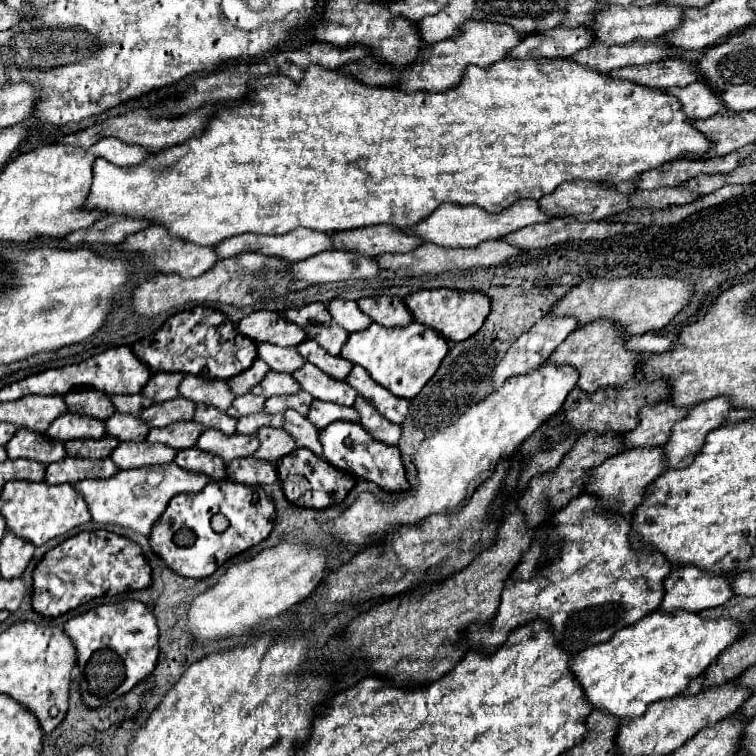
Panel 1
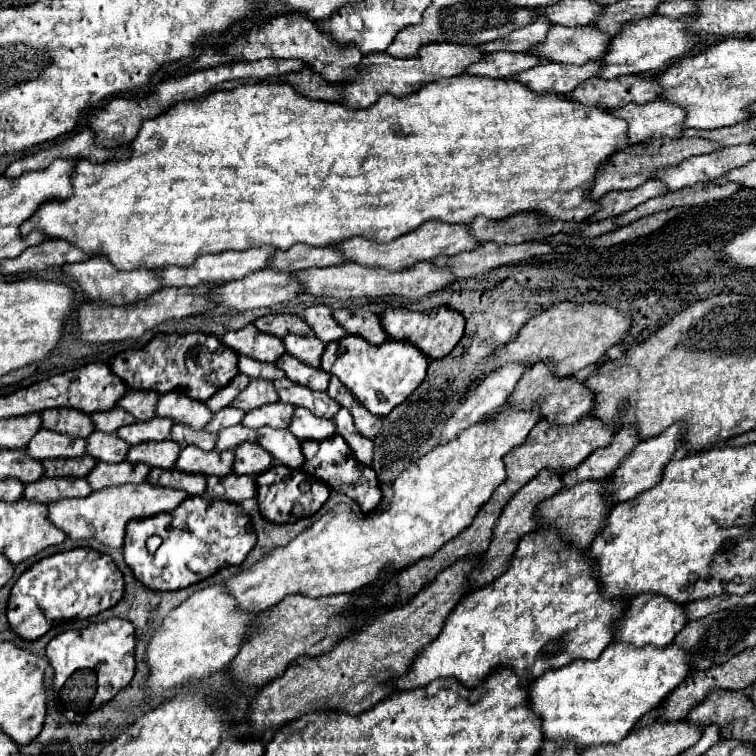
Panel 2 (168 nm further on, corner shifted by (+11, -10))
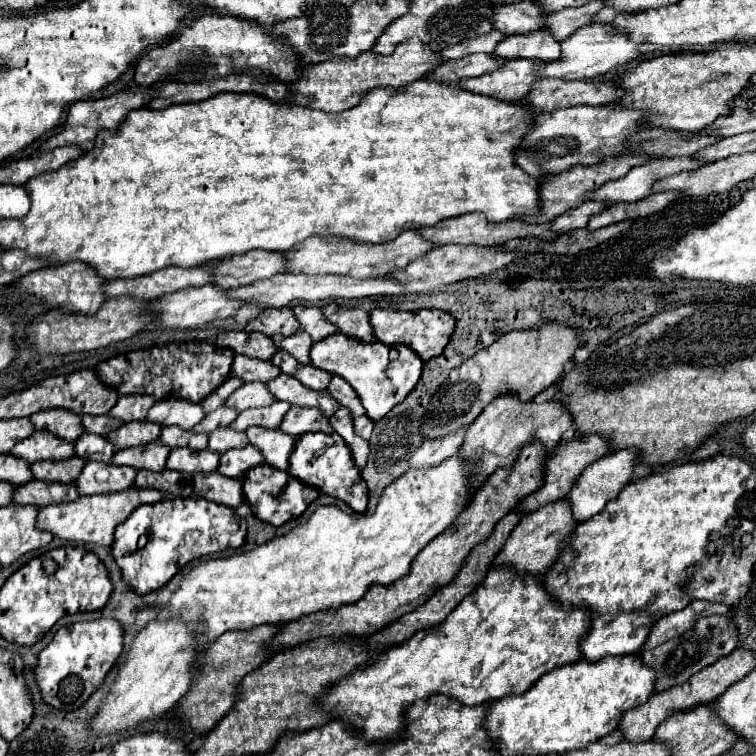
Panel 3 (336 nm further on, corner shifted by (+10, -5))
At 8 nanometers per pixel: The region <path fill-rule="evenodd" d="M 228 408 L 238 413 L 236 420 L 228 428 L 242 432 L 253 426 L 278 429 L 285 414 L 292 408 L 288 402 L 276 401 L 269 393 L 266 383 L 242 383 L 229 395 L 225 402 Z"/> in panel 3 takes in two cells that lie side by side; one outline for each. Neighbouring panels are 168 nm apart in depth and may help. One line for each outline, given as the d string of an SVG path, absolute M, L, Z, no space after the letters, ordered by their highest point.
M250 382L242 383L242 386L229 395L225 402L228 408L234 408L237 413L248 408L266 407L273 403L274 396L269 393L266 383Z
M276 400L266 407L248 408L239 412L236 420L233 420L228 428L238 432L248 430L253 426L278 429L283 417L291 408L288 402Z

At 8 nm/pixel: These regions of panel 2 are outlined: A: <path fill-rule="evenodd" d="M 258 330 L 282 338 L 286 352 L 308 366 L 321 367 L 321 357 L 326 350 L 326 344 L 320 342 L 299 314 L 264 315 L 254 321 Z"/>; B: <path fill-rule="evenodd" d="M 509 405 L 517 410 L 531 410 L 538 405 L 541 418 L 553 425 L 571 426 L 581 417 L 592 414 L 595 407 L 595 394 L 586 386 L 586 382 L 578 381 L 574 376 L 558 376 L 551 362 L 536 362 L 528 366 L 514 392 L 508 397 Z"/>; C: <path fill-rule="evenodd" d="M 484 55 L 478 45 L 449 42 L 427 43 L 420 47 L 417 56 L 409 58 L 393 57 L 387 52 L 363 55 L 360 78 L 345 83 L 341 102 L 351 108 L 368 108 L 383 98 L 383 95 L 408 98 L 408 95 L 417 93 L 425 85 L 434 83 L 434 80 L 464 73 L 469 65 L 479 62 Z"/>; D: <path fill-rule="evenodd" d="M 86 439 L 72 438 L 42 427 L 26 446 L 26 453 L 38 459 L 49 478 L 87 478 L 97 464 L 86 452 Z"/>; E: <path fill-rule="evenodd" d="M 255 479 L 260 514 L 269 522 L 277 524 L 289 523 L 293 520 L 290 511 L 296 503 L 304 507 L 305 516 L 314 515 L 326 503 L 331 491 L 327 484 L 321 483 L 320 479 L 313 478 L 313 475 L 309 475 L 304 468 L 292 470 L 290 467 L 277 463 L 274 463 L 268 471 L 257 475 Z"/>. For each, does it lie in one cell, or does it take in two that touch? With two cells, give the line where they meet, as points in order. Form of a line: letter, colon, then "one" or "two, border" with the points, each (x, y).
A: two, border (312, 334), (300, 335), (291, 333), (286, 334), (282, 338)
B: one
C: one
D: two, border (86, 454), (65, 458), (44, 458), (42, 461)
E: one

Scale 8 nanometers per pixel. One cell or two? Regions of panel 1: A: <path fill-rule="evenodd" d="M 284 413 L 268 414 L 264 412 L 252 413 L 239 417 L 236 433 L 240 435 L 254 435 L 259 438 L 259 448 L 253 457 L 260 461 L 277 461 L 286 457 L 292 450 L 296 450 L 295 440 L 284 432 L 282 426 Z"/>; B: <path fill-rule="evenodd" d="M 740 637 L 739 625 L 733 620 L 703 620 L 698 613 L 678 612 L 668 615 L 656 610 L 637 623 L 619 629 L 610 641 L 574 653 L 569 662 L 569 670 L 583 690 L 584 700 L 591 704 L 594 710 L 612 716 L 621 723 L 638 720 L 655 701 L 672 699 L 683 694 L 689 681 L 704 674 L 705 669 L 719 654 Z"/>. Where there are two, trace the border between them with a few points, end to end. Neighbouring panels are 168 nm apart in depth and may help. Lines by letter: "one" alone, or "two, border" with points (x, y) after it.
A: two, border (281, 428), (265, 425), (256, 433)
B: one

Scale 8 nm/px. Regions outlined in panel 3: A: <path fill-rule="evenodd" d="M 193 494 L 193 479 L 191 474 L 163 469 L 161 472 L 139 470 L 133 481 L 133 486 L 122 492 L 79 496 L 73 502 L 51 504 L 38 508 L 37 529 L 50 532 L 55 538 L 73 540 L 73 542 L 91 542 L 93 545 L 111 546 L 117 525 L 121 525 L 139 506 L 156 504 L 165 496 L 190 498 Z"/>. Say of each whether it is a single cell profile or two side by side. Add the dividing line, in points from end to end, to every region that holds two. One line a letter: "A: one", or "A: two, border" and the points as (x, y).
A: two, border (131, 487), (154, 488), (160, 490), (165, 495)

